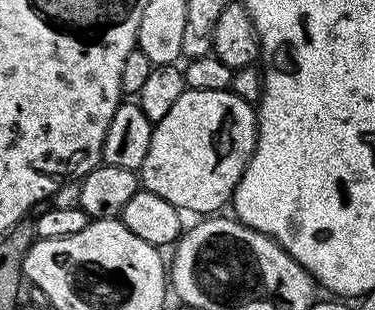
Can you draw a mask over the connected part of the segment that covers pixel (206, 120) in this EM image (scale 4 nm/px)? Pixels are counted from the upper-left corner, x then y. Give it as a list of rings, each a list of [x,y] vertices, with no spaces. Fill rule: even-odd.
[[[188,88],[181,94],[181,98],[177,98],[177,103],[171,107],[169,114],[165,114],[165,118],[154,121],[145,162],[137,170],[142,187],[157,194],[157,198],[165,198],[165,202],[184,213],[218,213],[226,209],[223,208],[226,204],[228,207],[234,197],[235,187],[241,182],[241,174],[245,174],[255,149],[258,129],[256,109],[249,102],[237,98],[235,92]]]

